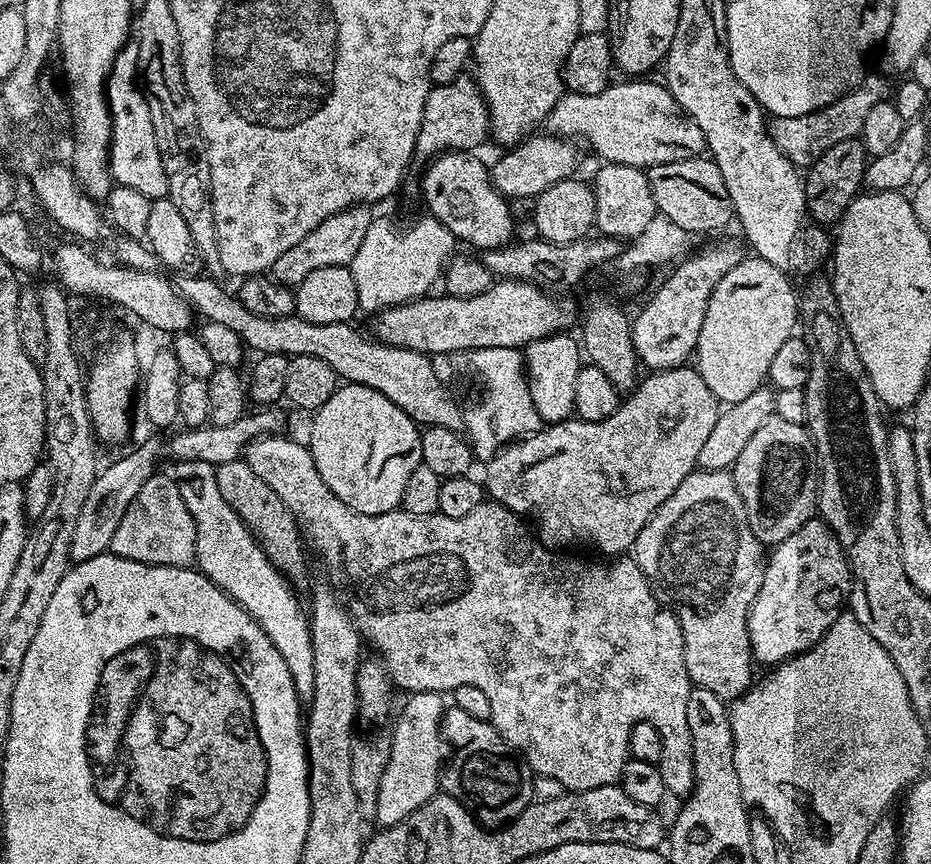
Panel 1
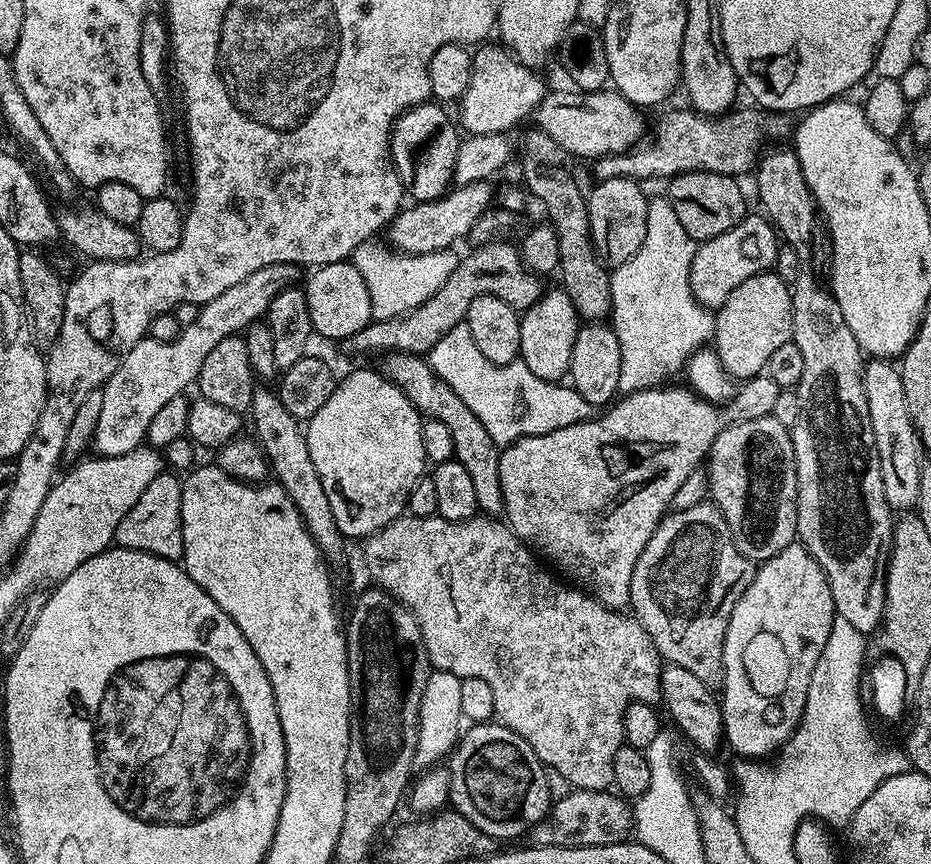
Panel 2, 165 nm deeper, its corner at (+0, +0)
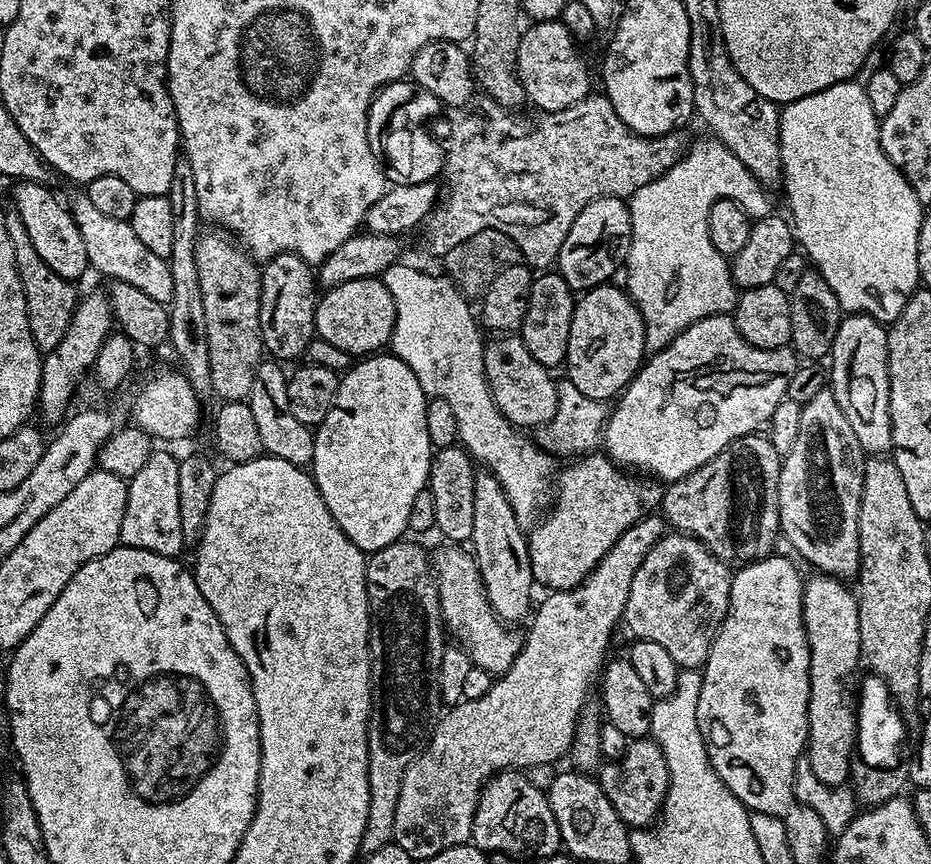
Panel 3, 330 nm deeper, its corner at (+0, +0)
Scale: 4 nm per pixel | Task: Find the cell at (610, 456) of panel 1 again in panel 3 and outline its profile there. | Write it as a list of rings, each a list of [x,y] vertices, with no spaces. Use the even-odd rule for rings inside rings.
[[[585,454],[569,464],[572,464],[569,468],[561,467],[555,477],[554,499],[550,507],[527,533],[532,579],[537,585],[545,584],[548,590],[573,588],[581,584],[596,569],[598,562],[602,562],[610,546],[614,546],[614,542],[630,530],[630,526],[662,504],[662,488],[655,479],[625,470],[607,454]]]

